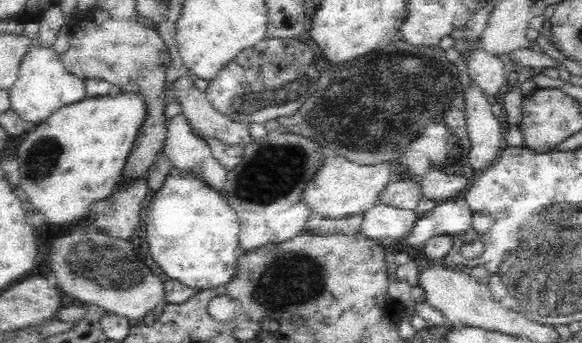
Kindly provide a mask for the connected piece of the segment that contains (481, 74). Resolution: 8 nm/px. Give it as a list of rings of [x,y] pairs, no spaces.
[[[481,51],[472,52],[468,60],[468,74],[491,98],[494,98],[498,92],[503,92],[506,86],[507,75],[503,61],[499,57]]]

